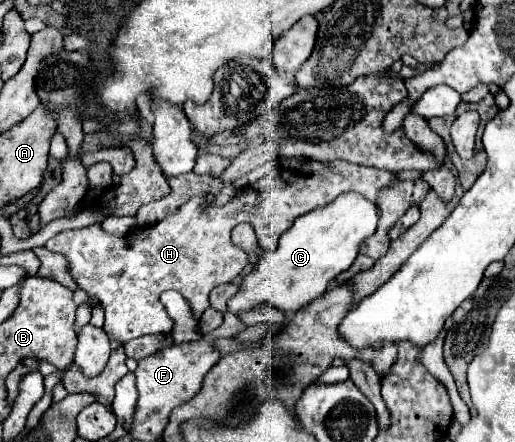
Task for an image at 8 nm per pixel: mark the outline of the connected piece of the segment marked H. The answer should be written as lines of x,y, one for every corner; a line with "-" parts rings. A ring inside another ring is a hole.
333,162
331,170
309,174
309,176
285,170
285,172
259,179
253,185
247,186
245,190
241,190
239,196
235,200
231,200
227,206
209,208
209,212
199,210
203,204
201,198
191,198
175,214
163,218
155,226
133,232
127,238
109,236
101,228
101,224
91,224
87,228
65,230
65,232
55,234
45,244
45,248
51,252
61,252
69,260
69,272
75,278
75,282
81,286
81,290
85,290
87,294
91,294
105,306
105,324
103,324
105,332
109,334
109,338
125,344
133,338
141,338
147,334
169,334
171,332
173,320
169,318
167,310
159,302
159,296
163,290
177,288
185,296
185,300
193,306
193,312
199,318
203,314
203,310
209,308
209,292
217,284
229,282
237,274
241,274
241,270
245,268
245,252
231,244
231,230
237,224
241,224
241,222
253,224
260,247
262,246
265,250
275,250
281,234
291,228
291,224
297,216
307,214
319,206
325,206
329,200
335,200
339,194
351,192
351,190
355,190
363,196
369,196
369,200
375,200
377,192
393,182
395,182
393,172
345,164
345,162

